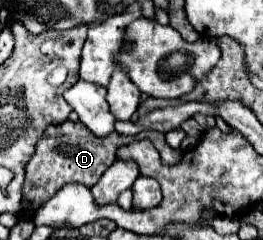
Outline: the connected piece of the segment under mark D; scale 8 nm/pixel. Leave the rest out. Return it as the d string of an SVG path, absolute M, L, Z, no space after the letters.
M64 121L62 125L48 127L42 135L42 139L36 145L36 153L32 155L30 163L26 165L26 183L24 183L24 195L32 201L28 211L38 211L38 207L54 197L54 193L66 185L66 183L82 183L86 187L92 187L98 183L102 173L114 163L118 147L138 140L135 136L122 137L116 131L106 137L94 137L90 131L80 123Z

